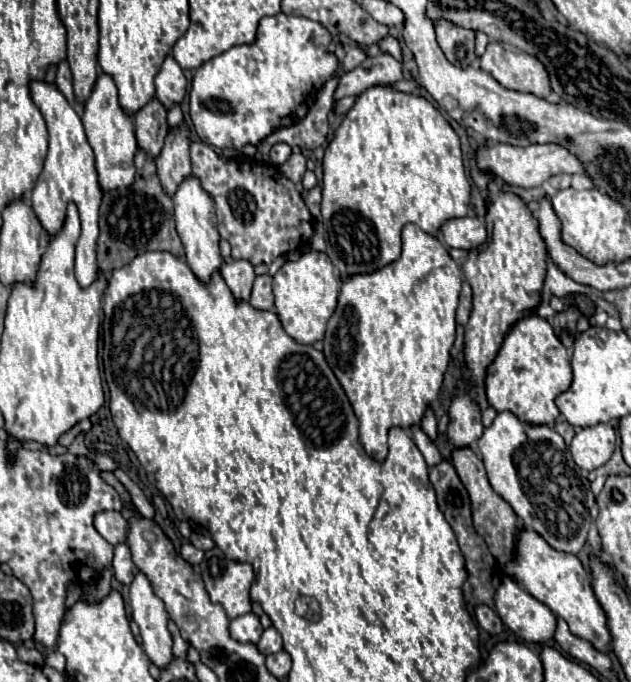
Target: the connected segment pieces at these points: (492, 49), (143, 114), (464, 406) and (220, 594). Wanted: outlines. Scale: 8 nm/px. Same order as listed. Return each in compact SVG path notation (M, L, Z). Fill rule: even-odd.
M488 43L486 53L480 57L482 71L494 75L506 89L534 93L546 99L550 89L548 73L544 65L526 53L516 53L500 47L500 43Z
M152 99L146 107L142 107L134 115L134 129L136 129L136 141L146 155L152 159L158 157L158 151L162 151L162 143L166 141L166 109L160 101Z
M454 397L448 415L448 441L454 449L472 447L472 443L482 437L484 427L480 421L480 407L470 397Z
M214 547L206 551L200 569L212 603L222 605L228 619L252 611L250 587L254 581L254 569L250 563L236 563Z

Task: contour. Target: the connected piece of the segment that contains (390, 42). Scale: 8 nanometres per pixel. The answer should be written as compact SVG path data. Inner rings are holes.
M386 35L382 41L380 41L380 49L392 57L396 57L398 61L402 61L402 47L400 47L400 39L394 37L394 35Z

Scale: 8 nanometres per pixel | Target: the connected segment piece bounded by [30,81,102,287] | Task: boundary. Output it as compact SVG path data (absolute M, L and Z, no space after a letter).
M34 81L30 83L30 91L32 91L32 101L42 111L48 127L48 155L44 159L44 169L36 181L36 187L30 195L30 203L38 221L42 223L42 227L50 237L58 235L58 231L62 229L68 203L74 203L78 207L82 219L82 233L76 243L74 273L80 287L90 287L90 283L98 279L96 243L98 243L98 209L102 203L102 189L98 185L98 177L94 169L94 151L90 151L90 145L86 141L80 115L56 89L56 85Z

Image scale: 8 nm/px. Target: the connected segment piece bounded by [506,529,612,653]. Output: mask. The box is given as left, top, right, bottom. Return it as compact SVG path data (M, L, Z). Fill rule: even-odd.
M522 529L516 545L516 559L506 565L506 573L520 581L520 585L526 587L530 595L546 603L546 607L550 607L554 615L564 619L576 637L590 641L592 647L600 653L610 653L612 635L608 631L606 613L600 607L598 599L594 597L590 575L584 571L576 555L554 551L538 533Z

